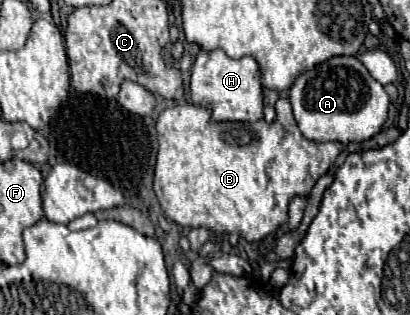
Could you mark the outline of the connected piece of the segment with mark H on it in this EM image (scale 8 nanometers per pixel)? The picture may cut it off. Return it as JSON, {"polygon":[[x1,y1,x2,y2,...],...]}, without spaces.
{"polygon":[[222,49,200,51,190,77,190,95,194,105,212,111,212,121,256,121,262,119,264,99,258,63,252,57,230,59]]}

